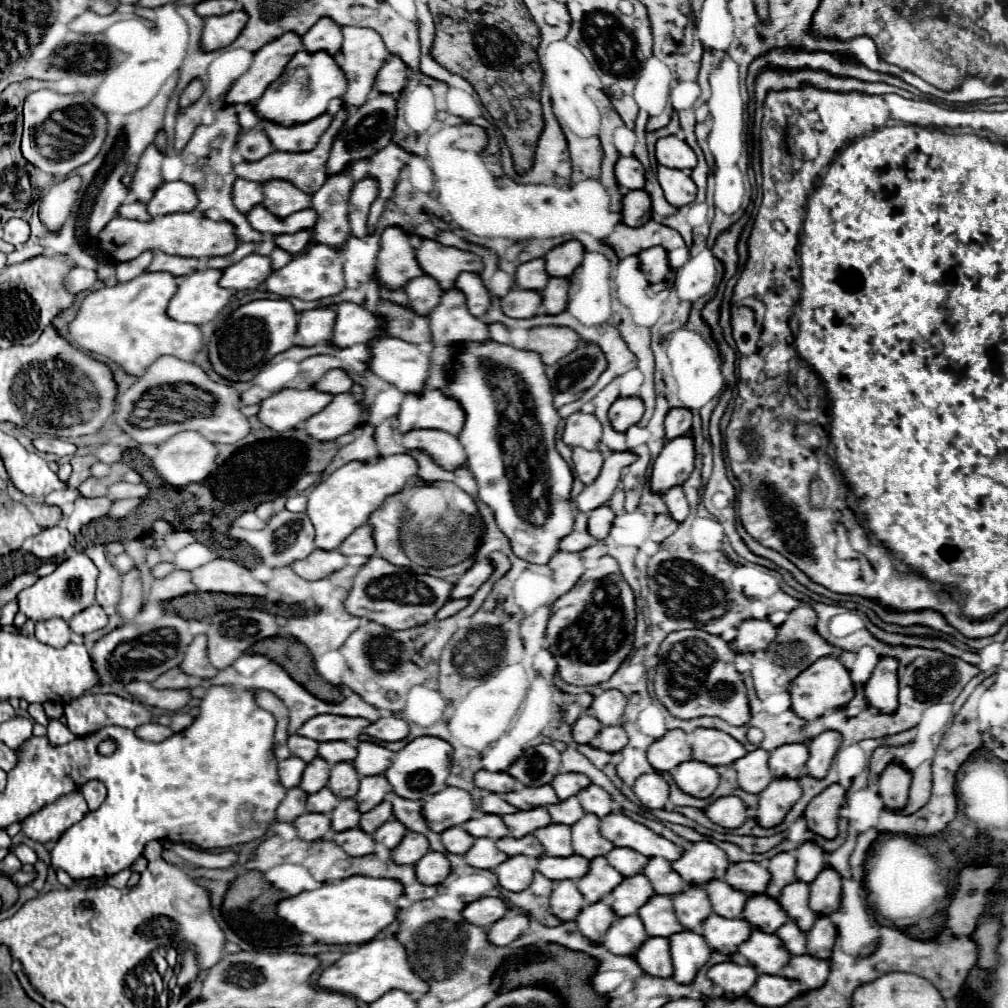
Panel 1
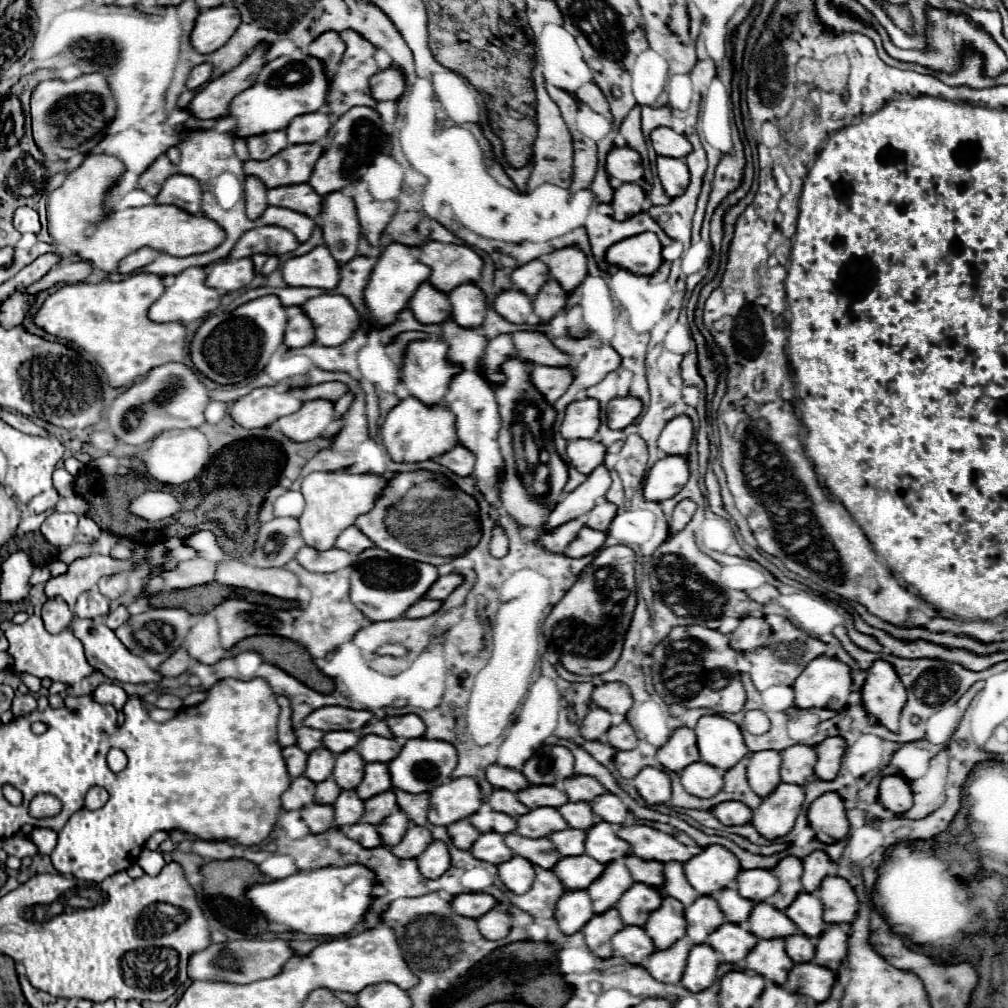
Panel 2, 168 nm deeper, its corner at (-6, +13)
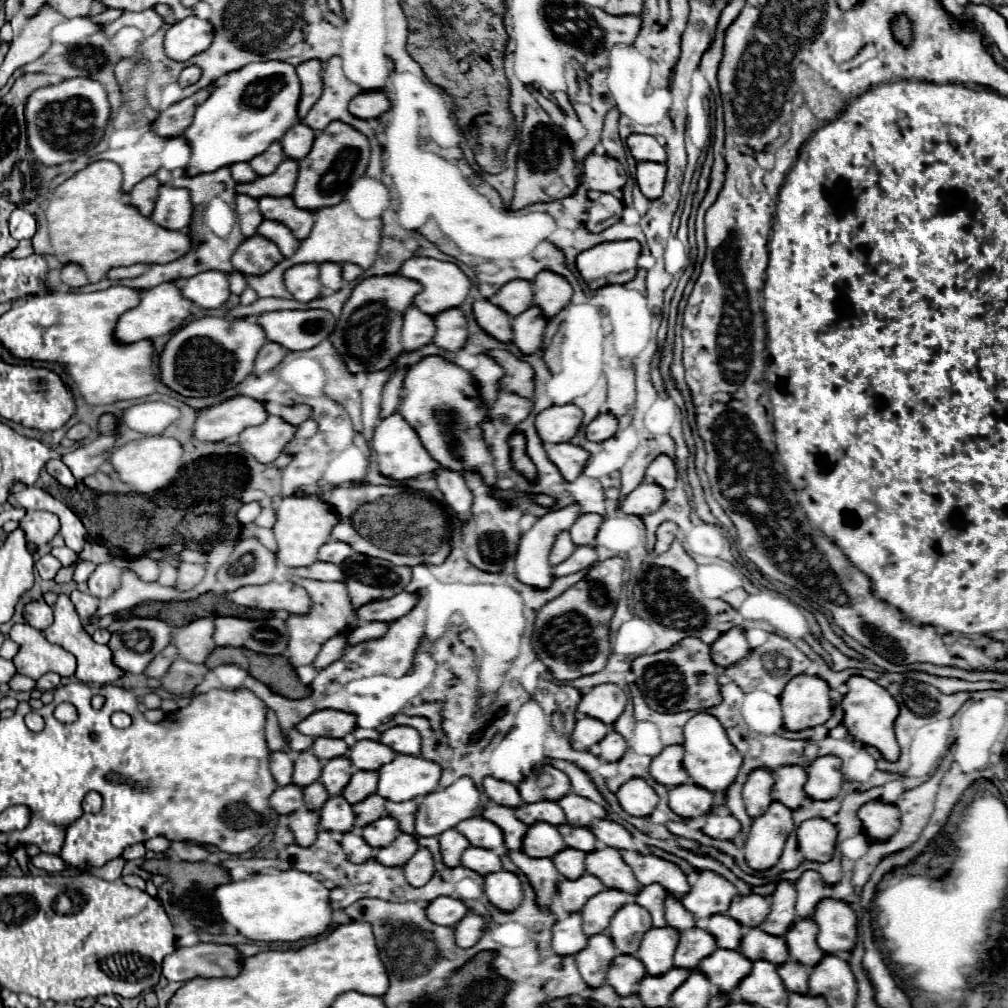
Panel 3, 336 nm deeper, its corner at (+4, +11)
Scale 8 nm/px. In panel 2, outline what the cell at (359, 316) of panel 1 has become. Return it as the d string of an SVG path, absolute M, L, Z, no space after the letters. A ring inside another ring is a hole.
M322 294L304 302L302 312L314 326L314 342L320 346L340 346L360 324L360 316L344 296Z

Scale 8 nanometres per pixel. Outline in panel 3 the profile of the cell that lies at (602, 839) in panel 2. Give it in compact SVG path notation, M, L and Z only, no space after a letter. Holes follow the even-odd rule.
M602 846L602 848L596 848L592 852L586 852L586 870L590 874L594 874L596 878L600 878L600 882L604 882L604 886L608 886L608 888L616 886L618 890L632 892L632 894L636 894L640 888L640 884L636 882L636 876L632 874L632 868L622 860L620 852L612 846Z

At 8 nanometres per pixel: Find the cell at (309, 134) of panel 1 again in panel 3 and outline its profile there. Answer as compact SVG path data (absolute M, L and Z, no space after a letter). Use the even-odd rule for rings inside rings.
M304 122L294 124L284 136L282 136L282 150L288 158L304 158L304 154L308 154L308 150L312 148L314 142L314 130L310 126L306 126Z

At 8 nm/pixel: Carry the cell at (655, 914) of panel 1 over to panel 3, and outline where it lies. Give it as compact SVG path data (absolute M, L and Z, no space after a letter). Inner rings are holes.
M672 926L650 928L644 934L636 956L644 962L648 974L664 974L664 970L670 970L674 966L672 954L676 950L678 938L680 934Z

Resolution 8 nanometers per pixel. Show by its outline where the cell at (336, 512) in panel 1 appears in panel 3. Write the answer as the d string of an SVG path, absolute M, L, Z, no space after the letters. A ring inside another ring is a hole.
M286 496L278 504L278 520L274 526L278 542L278 560L284 566L310 566L318 558L318 548L328 542L332 528L340 522L340 516L322 496Z

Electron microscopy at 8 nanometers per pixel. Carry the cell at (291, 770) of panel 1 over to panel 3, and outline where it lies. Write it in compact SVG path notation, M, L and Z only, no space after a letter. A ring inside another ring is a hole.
M272 752L270 754L270 770L274 780L280 786L286 786L292 782L292 774L294 774L294 762L292 756L288 752Z

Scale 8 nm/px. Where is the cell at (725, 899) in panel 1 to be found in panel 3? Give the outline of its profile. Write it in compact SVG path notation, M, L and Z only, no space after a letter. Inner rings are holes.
M718 914L716 916L716 932L710 930L714 934L714 938L718 940L718 946L732 946L738 948L740 938L744 934L744 926L740 922L736 922L732 916L728 914Z

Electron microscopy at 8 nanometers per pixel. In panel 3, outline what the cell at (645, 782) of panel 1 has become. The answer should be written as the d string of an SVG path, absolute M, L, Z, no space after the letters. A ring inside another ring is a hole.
M630 778L616 792L622 808L632 816L648 816L658 804L658 794L644 778Z

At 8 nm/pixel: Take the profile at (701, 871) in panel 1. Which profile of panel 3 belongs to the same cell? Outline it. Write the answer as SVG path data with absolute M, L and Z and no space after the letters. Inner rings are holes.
M700 870L692 890L682 896L682 904L696 918L702 918L708 914L726 912L732 898L736 896L738 896L738 890L730 880L726 880L724 876L712 870Z

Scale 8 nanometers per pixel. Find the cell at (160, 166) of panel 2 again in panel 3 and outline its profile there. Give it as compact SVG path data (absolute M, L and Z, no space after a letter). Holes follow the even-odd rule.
M148 176L144 180L140 180L132 192L130 192L130 204L136 206L144 216L150 216L152 212L152 206L156 202L156 194L158 194L158 188L160 188L160 182L156 176Z

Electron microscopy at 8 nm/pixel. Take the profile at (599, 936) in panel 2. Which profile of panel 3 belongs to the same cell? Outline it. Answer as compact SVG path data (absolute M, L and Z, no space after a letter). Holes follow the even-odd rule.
M594 934L588 938L586 948L582 948L576 954L578 970L588 986L600 986L606 982L606 970L610 966L610 960L618 954L614 942L610 936Z

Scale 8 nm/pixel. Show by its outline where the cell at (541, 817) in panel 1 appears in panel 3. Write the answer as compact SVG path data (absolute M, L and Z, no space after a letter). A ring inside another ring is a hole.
M536 822L528 826L524 838L522 838L522 850L526 854L532 854L536 858L540 856L552 856L556 850L564 848L564 840L556 826L548 822Z

